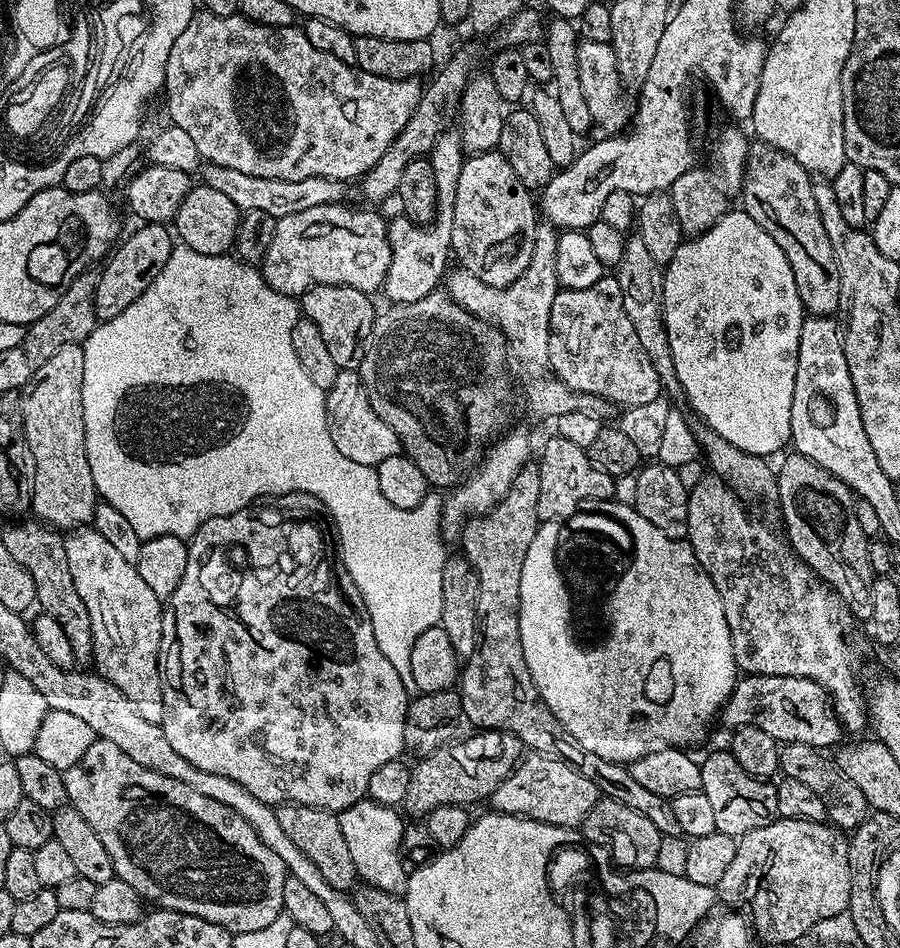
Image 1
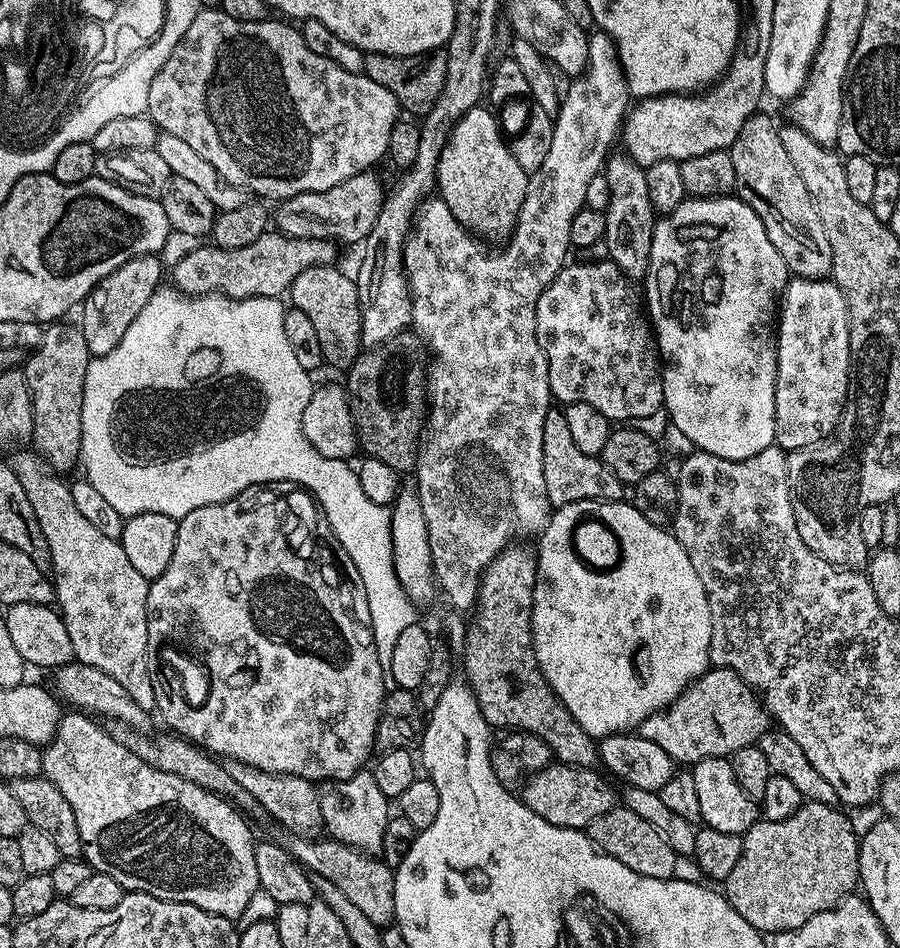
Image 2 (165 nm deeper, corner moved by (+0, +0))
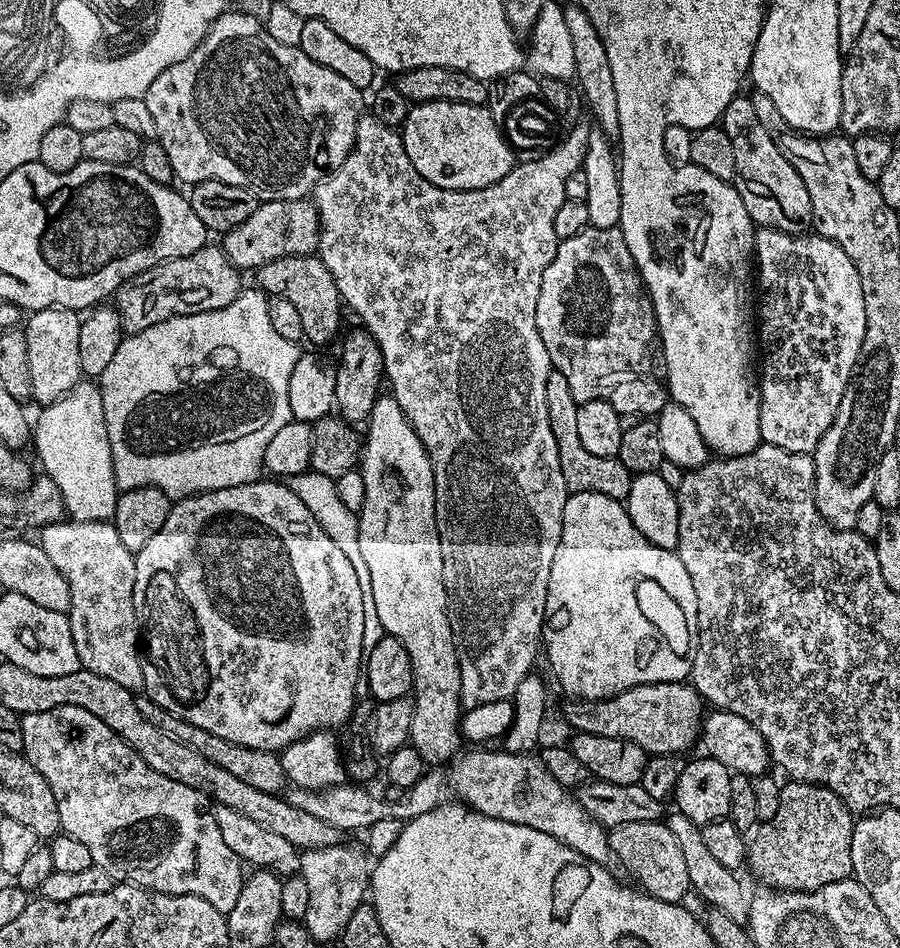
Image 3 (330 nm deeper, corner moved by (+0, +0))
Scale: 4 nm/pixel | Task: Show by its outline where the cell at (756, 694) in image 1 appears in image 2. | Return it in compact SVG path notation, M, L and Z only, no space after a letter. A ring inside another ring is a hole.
M712 666L672 704L645 717L638 734L662 746L677 765L691 766L715 756L730 758L738 750L753 747L769 728L770 720L761 701L744 680L729 668Z

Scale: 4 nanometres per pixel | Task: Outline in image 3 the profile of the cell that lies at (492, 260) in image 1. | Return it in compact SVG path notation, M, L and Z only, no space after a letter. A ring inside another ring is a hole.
M449 100L412 104L402 125L402 135L414 170L439 188L478 190L499 183L514 167L513 145L508 143L487 106Z

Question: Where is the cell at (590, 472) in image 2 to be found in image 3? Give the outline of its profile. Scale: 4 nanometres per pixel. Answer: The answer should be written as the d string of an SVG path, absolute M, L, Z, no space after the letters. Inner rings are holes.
M553 370L546 378L546 414L550 414L550 430L554 430L554 442L558 442L558 462L562 462L562 478L566 478L569 493L593 492L606 494L606 498L627 501L632 485L633 473L629 472L617 457L598 458L590 454L578 438L578 410L574 394L570 394L570 385L565 376Z

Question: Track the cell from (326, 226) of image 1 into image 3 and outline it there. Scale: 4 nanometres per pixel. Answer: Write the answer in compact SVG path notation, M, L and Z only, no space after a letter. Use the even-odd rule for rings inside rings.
M205 246L199 248L194 254L167 260L150 270L146 270L142 274L133 276L120 289L118 295L115 297L115 300L117 300L114 300L115 305L118 307L123 327L129 333L141 332L143 328L149 328L158 322L169 320L171 316L189 316L190 314L198 314L199 312L218 310L219 308L230 306L230 302L238 299L242 291L242 283L240 284L241 269L229 260L223 247L212 247Z

